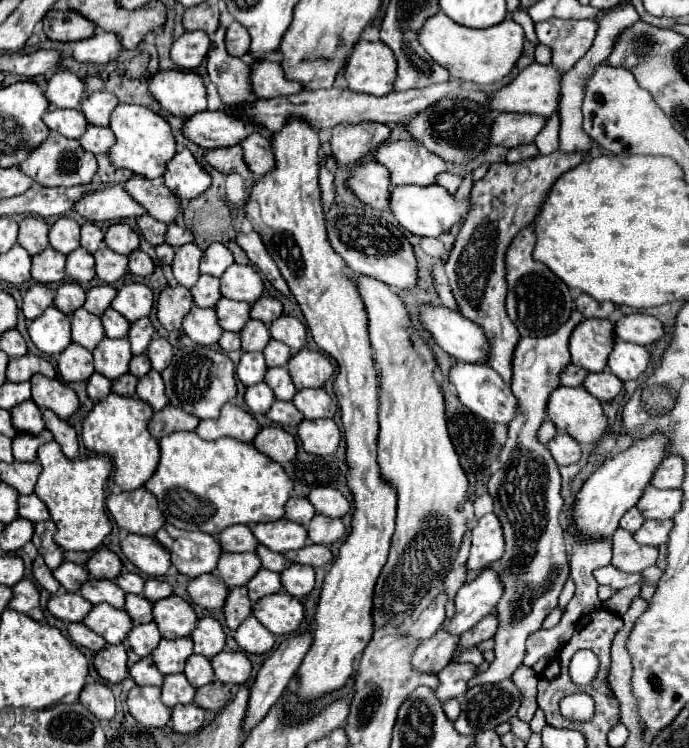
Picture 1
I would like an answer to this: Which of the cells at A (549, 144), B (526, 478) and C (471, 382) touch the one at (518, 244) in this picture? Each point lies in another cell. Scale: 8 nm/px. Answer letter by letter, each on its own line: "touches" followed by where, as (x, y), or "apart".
A: apart
B: touches (553, 332)
C: apart

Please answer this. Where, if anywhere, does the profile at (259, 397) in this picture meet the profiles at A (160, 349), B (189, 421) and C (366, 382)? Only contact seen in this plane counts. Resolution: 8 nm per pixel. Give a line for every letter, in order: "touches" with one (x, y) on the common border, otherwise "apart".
A: apart
B: apart
C: apart

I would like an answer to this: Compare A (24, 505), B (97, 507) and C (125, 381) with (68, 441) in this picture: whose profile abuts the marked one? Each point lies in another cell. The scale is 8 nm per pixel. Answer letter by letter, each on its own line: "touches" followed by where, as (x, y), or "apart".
A: apart
B: touches (62, 451)
C: apart

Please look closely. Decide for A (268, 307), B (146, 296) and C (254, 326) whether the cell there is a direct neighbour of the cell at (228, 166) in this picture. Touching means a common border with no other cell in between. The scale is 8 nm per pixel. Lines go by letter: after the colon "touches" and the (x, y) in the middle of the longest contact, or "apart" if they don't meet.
A: apart
B: apart
C: apart

